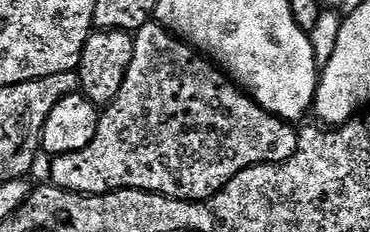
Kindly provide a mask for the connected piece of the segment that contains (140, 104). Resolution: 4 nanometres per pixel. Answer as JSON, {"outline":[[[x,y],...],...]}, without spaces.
{"outline":[[[158,21],[146,23],[140,31],[134,32],[133,38],[135,48],[133,61],[129,61],[129,73],[125,73],[125,81],[121,81],[121,93],[117,93],[114,101],[102,108],[93,141],[89,141],[89,145],[85,145],[85,149],[77,153],[56,155],[50,160],[50,182],[54,186],[60,187],[63,191],[74,191],[77,195],[85,196],[108,195],[111,191],[154,191],[157,195],[168,195],[174,199],[208,199],[217,194],[229,181],[233,181],[237,173],[255,167],[258,163],[283,163],[289,157],[293,157],[293,153],[297,153],[299,131],[291,128],[286,118],[270,115],[265,108],[257,105],[242,87],[232,82],[210,58],[204,57],[190,43],[179,37],[174,39]]]}

